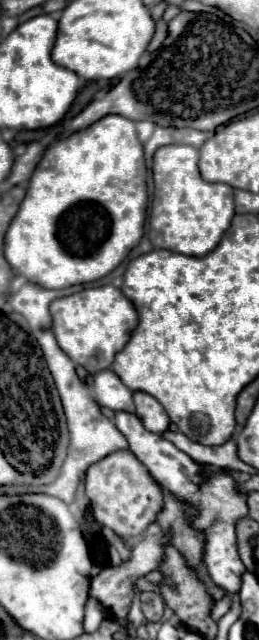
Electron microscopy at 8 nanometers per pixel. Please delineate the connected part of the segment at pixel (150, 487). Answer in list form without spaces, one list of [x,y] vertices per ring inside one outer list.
[[[114,451],[90,465],[86,471],[86,497],[92,503],[94,519],[110,527],[128,549],[134,547],[134,537],[144,533],[148,525],[152,525],[158,513],[164,509],[164,497],[158,483],[152,479],[148,469],[130,453],[130,451]]]

